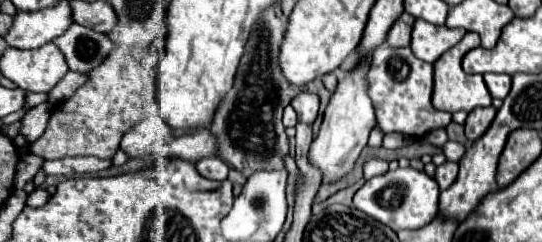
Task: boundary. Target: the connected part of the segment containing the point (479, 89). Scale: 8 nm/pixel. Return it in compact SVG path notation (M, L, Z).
M467 32L465 38L461 38L461 42L457 42L457 46L453 46L453 50L447 50L435 64L433 64L433 106L437 110L445 110L445 112L457 112L457 110L465 110L471 112L477 106L489 106L491 104L491 94L483 82L483 76L475 76L475 74L465 74L461 68L461 60L467 54L467 50L477 48L479 42L479 34L475 32Z

